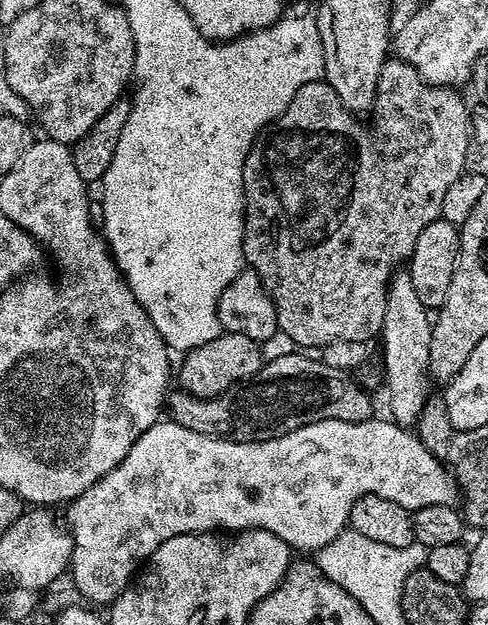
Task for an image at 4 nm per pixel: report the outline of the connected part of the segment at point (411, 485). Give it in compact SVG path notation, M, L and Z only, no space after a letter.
M159 419L155 425L148 427L148 431L144 431L144 435L140 435L140 439L136 439L123 461L114 470L108 471L92 487L88 487L82 495L69 502L66 510L70 510L66 513L67 522L65 521L65 524L68 526L69 535L74 541L74 550L70 556L68 570L69 576L74 576L73 588L77 589L87 602L90 600L91 606L109 606L130 584L132 578L139 572L140 566L149 561L153 553L158 550L160 543L168 543L168 539L185 533L263 529L264 531L272 531L272 535L284 539L284 543L289 545L291 550L311 549L311 551L317 551L323 549L328 543L332 543L332 539L336 539L336 535L340 535L342 530L347 528L352 503L356 503L356 499L360 499L364 495L380 495L384 499L392 499L392 503L400 503L400 507L411 511L433 505L454 505L460 497L458 482L455 481L454 474L438 460L432 451L428 451L424 447L417 432L401 425L395 425L393 420L385 420L341 421L340 419L324 419L323 421L308 423L288 435L280 435L276 439L240 443L239 441L225 441L219 437L200 435L200 431L188 431L188 427L180 427L175 421Z

